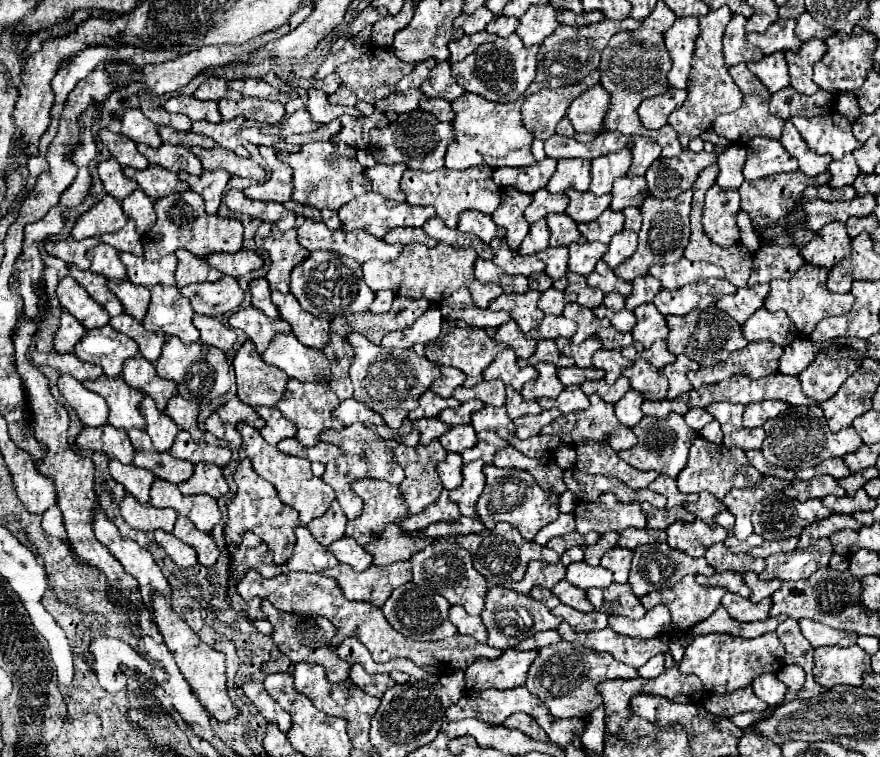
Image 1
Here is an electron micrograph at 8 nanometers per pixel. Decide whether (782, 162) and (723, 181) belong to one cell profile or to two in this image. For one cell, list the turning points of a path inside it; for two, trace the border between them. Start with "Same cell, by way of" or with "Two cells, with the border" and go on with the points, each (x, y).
Two cells, with the border (743, 145), (747, 152), (746, 163), (743, 170), (744, 178), (746, 179), (746, 181)

